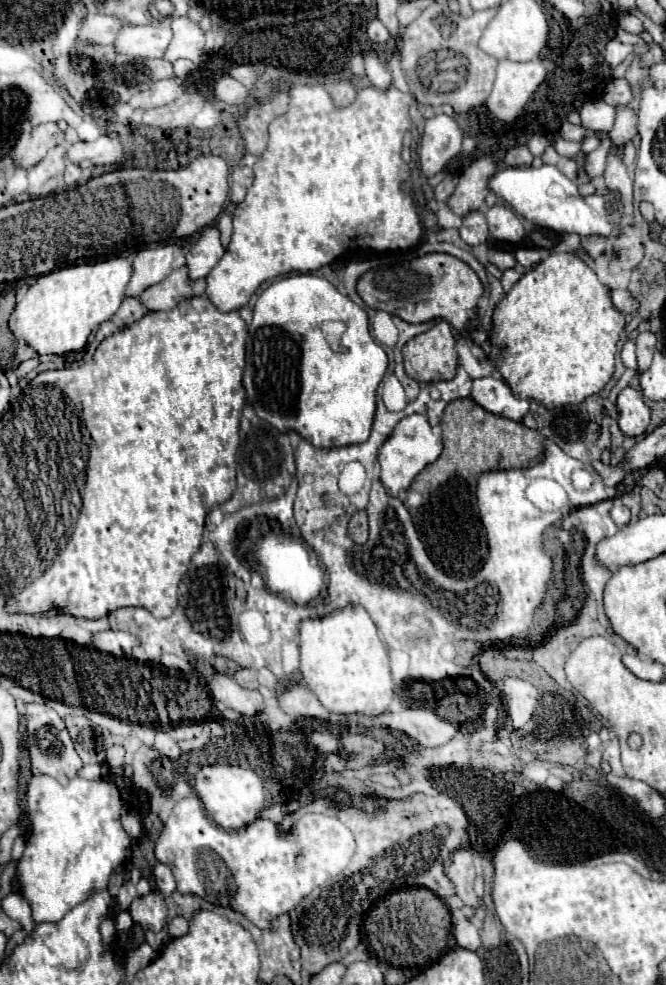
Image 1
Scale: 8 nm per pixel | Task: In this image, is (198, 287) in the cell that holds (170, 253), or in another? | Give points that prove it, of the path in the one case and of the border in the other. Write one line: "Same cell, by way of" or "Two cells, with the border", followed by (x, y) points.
Two cells, with the border (139, 298), (148, 287), (163, 281), (174, 269), (185, 266)

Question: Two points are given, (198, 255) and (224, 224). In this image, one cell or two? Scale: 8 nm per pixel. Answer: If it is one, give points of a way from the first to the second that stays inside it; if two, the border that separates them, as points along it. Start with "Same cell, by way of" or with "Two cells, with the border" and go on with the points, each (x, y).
Two cells, with the border (215, 224), (218, 226), (218, 229), (220, 229), (221, 242), (222, 245), (226, 248)

